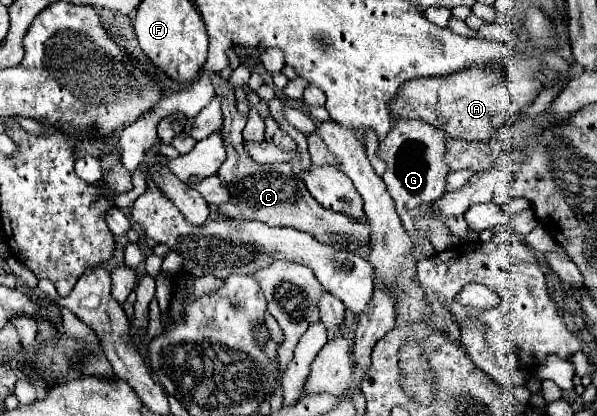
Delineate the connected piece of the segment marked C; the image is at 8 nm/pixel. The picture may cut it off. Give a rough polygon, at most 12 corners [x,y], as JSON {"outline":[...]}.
{"outline":[[222,101],[228,219],[288,225],[368,259],[370,223],[324,209],[290,163],[242,147],[246,115]]}

